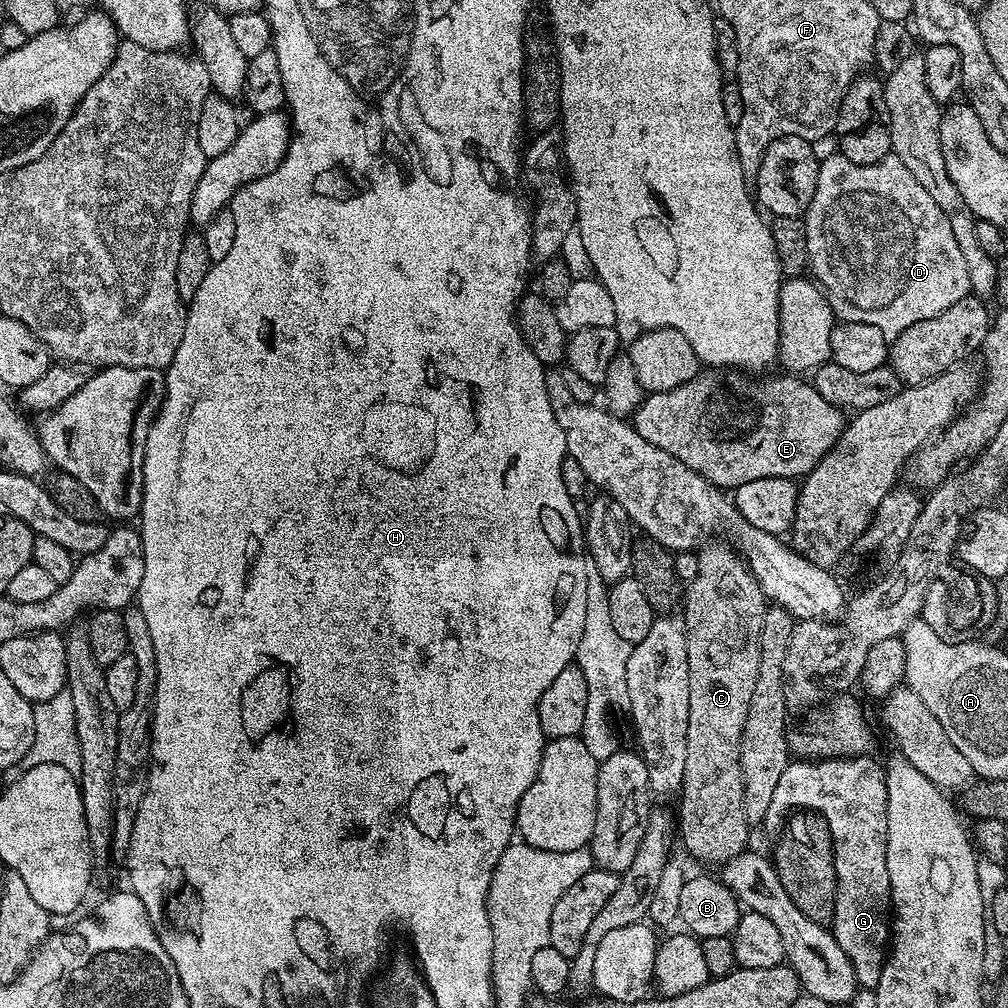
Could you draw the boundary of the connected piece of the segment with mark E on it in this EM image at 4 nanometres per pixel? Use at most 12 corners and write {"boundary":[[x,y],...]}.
{"boundary":[[704,370],[642,438],[721,490],[803,478],[846,416],[807,379]]}

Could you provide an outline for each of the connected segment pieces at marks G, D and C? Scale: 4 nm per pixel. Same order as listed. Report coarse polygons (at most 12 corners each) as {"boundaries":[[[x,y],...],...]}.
{"boundaries":[[[796,758],[762,824],[831,832],[830,931],[874,990],[890,948],[885,769]],[[890,154],[819,161],[802,219],[837,321],[895,338],[972,292]],[[701,547],[682,596],[690,722],[678,840],[749,847],[740,747],[764,592]]]}

